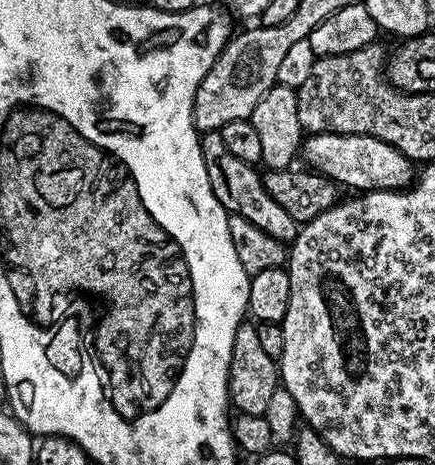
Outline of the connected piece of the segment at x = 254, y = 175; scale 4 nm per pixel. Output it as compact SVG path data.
M203 133L200 141L204 156L204 169L208 171L208 184L212 184L216 200L220 200L223 208L230 214L244 216L244 220L256 224L260 232L268 232L268 236L281 242L293 243L300 229L300 223L294 220L280 204L276 204L276 200L265 191L262 174L255 167L244 164L244 160L232 156L232 152L228 152L228 148L224 148L221 133Z

